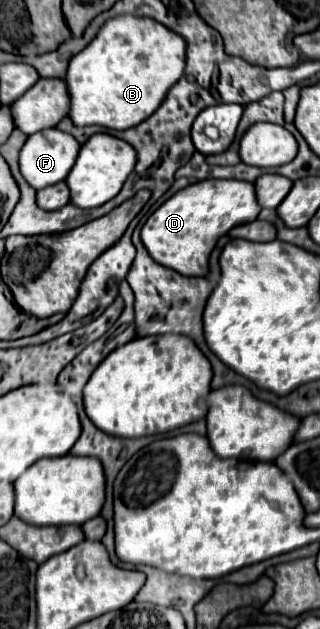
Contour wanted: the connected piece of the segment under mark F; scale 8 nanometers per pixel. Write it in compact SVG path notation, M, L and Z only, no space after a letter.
M58 129L38 131L38 133L34 133L34 135L30 135L26 139L26 143L24 143L22 151L20 151L20 157L18 157L20 173L24 175L28 185L34 187L36 191L44 189L44 187L50 187L50 185L56 185L56 183L64 181L66 175L70 173L78 151L80 151L80 143L72 135L62 133Z

